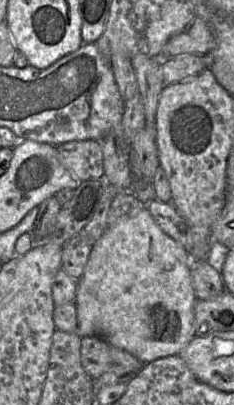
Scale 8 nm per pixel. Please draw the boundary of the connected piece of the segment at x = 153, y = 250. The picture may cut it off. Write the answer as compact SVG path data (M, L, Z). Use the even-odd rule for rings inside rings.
M147 205L136 214L130 214L120 218L114 225L107 227L100 239L93 245L84 272L77 281L75 305L77 309L77 333L83 337L99 337L110 346L122 349L135 356L142 363L151 363L160 358L178 355L196 335L194 306L197 301L191 280L192 259L188 251L168 236L156 223Z

